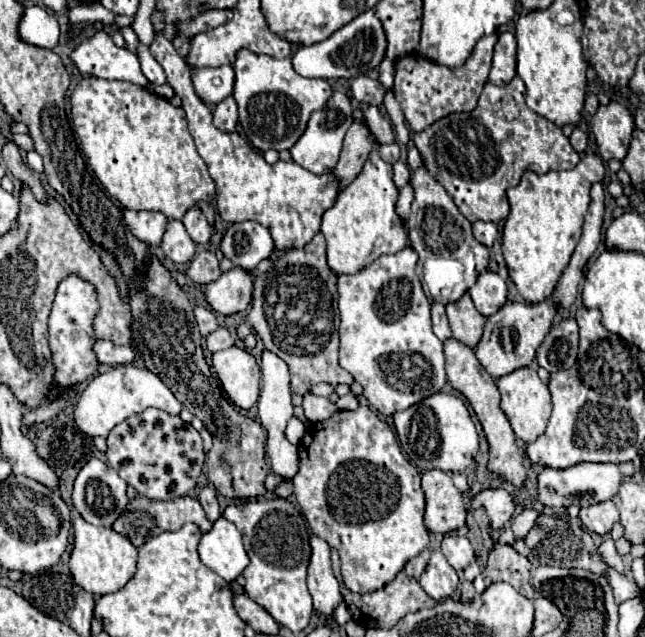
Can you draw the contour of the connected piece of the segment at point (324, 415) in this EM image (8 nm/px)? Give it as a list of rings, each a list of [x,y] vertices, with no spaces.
[[[307,392],[303,396],[303,410],[305,410],[307,420],[319,422],[319,420],[327,420],[337,410],[337,406],[333,402],[329,402],[327,398],[321,398],[321,396],[315,396],[313,392]]]

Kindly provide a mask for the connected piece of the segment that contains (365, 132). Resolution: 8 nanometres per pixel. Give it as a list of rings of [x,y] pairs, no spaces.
[[[355,120],[345,136],[339,164],[333,170],[339,176],[341,188],[345,188],[347,184],[351,184],[357,178],[357,174],[361,172],[373,146],[375,146],[375,136],[371,134],[369,126],[361,120]]]

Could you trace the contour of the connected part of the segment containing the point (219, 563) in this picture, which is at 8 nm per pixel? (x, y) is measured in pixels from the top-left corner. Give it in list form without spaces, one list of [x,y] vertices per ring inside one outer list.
[[[223,516],[207,534],[203,534],[199,542],[199,556],[207,568],[217,572],[227,582],[233,582],[249,564],[241,532]]]

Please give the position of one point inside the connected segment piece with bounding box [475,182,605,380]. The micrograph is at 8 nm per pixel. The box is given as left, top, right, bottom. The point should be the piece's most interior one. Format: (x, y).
(512, 335)

